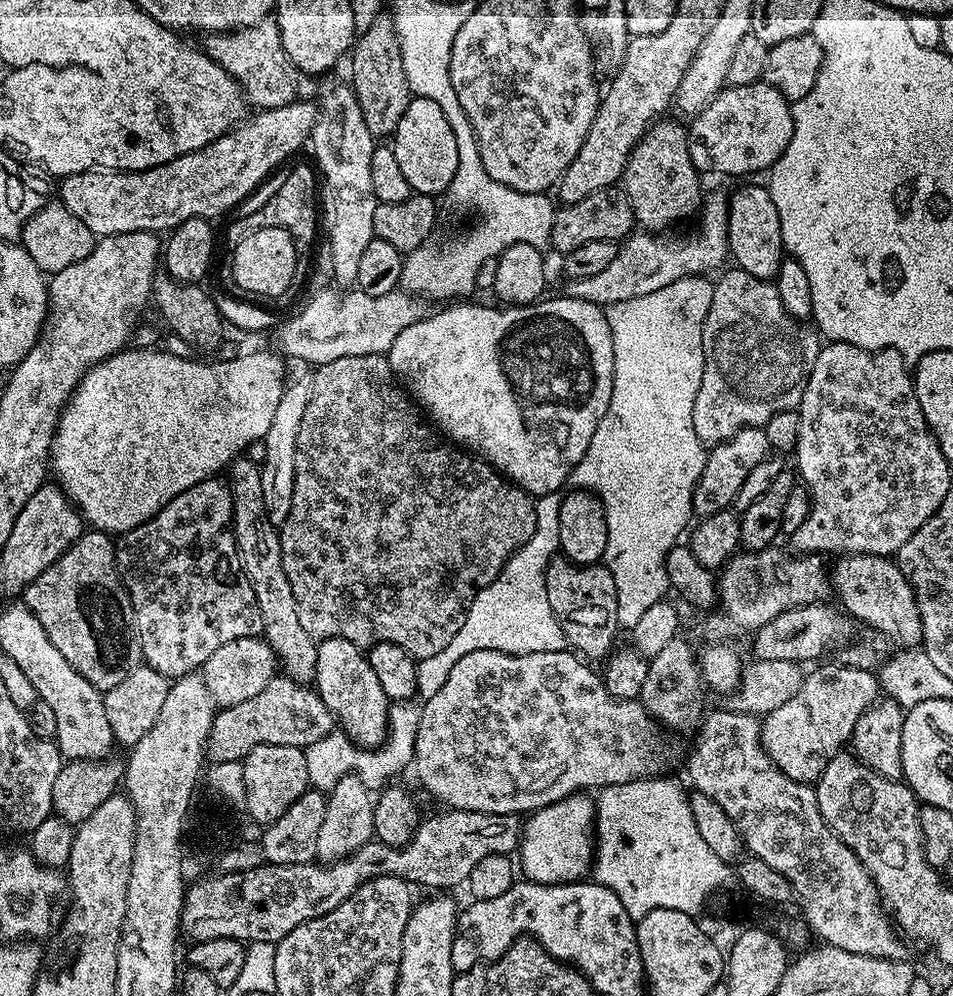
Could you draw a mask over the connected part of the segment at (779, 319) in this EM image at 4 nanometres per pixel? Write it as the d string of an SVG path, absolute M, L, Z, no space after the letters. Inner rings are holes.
M735 266L712 289L712 305L706 314L702 350L704 369L698 386L698 398L694 398L692 425L694 434L705 446L720 444L743 428L763 428L774 414L799 409L806 382L814 370L814 362L822 347L822 337L815 327L794 319L782 306L775 283L754 278L746 270Z

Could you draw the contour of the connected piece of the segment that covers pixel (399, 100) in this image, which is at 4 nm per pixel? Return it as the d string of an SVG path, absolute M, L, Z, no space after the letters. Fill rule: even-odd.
M378 15L368 29L359 33L350 49L351 60L350 87L358 98L358 106L362 106L366 130L370 130L373 138L391 137L398 122L402 122L402 114L406 114L406 106L413 97L406 82L406 70L402 70L402 50L399 49L396 26L391 15Z

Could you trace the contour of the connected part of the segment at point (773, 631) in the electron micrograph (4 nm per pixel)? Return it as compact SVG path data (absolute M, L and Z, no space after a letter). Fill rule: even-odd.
M831 603L807 604L801 608L791 608L774 622L766 622L755 634L756 640L752 644L752 656L757 660L774 659L775 661L797 661L816 660L823 652L831 653L833 650L847 645L853 639L853 621L839 607Z

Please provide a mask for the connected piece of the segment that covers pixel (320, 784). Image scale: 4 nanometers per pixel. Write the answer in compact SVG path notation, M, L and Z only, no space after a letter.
M400 702L393 703L388 710L388 735L376 745L375 748L363 748L358 746L351 740L345 732L334 730L330 734L326 734L326 738L318 738L318 742L314 742L304 749L306 754L308 783L315 791L329 793L332 787L336 785L342 778L347 776L357 776L362 778L362 782L369 790L380 790L389 783L391 776L396 776L404 767L409 767L410 760L404 757L404 708L405 705Z

